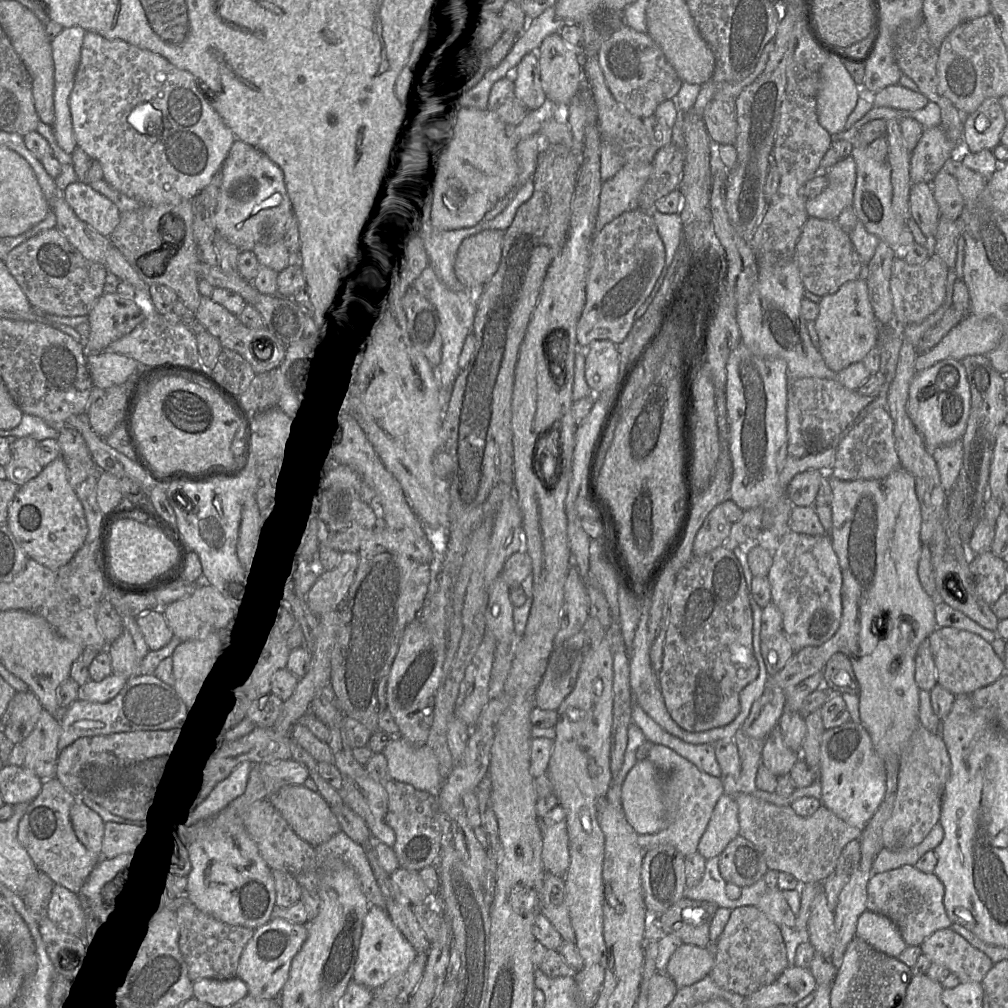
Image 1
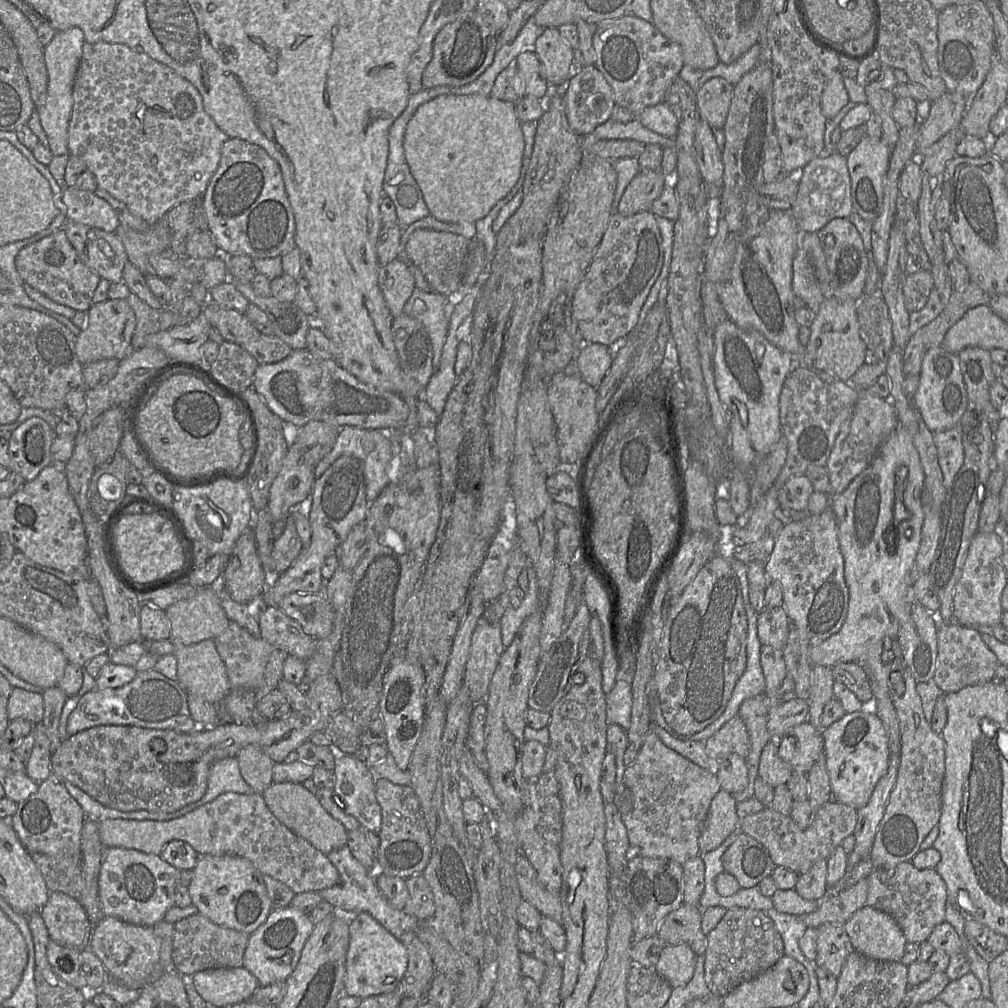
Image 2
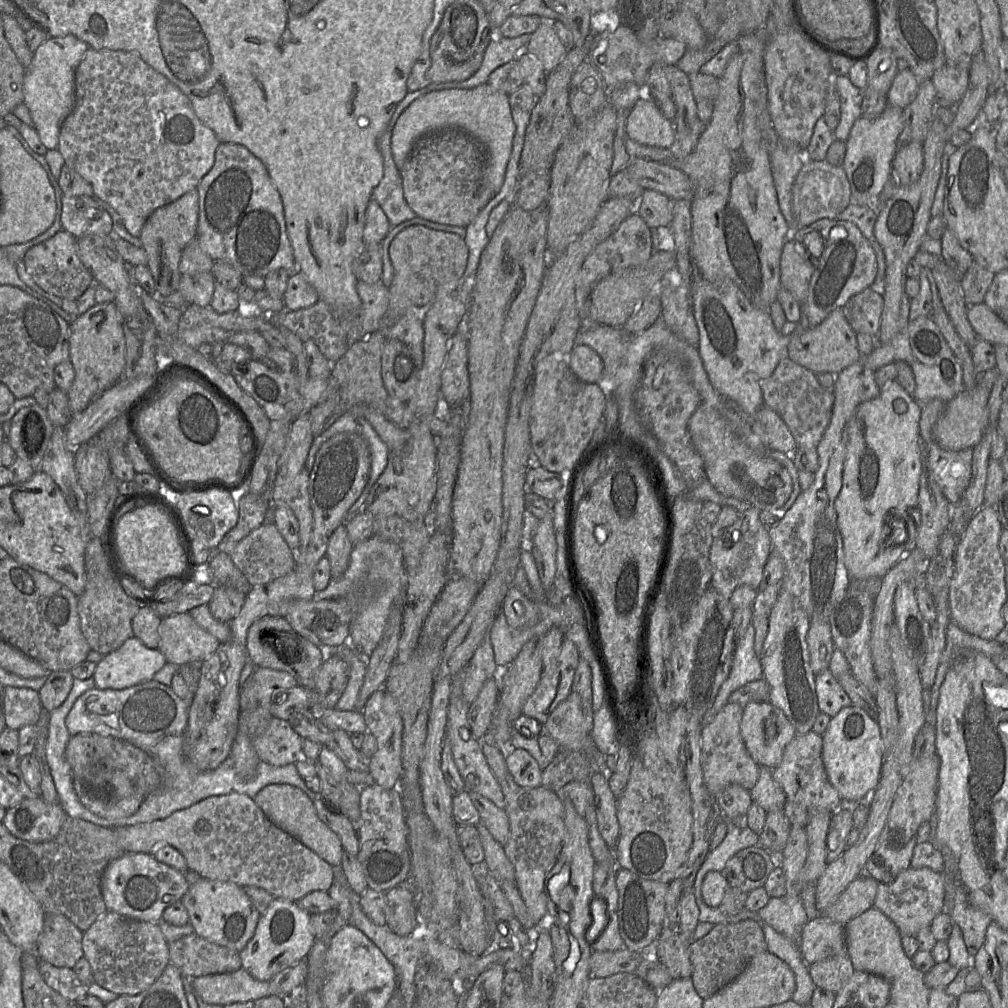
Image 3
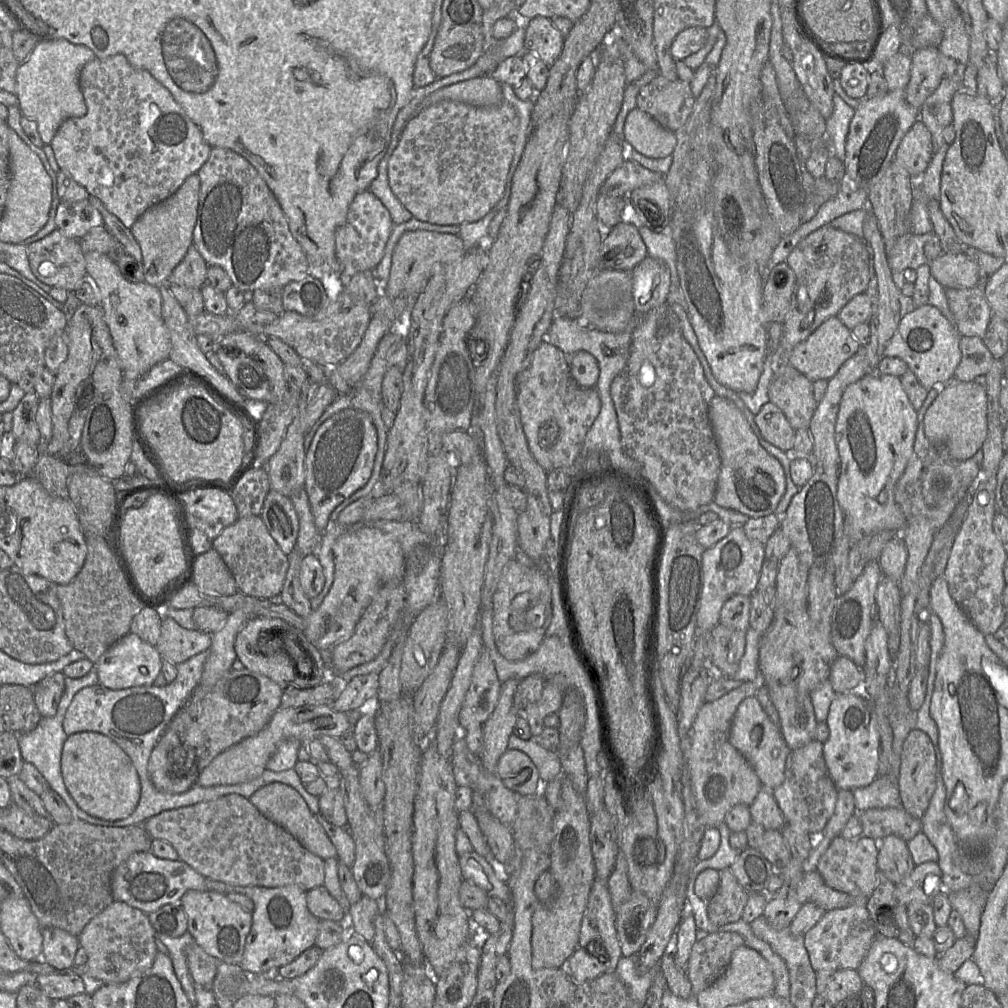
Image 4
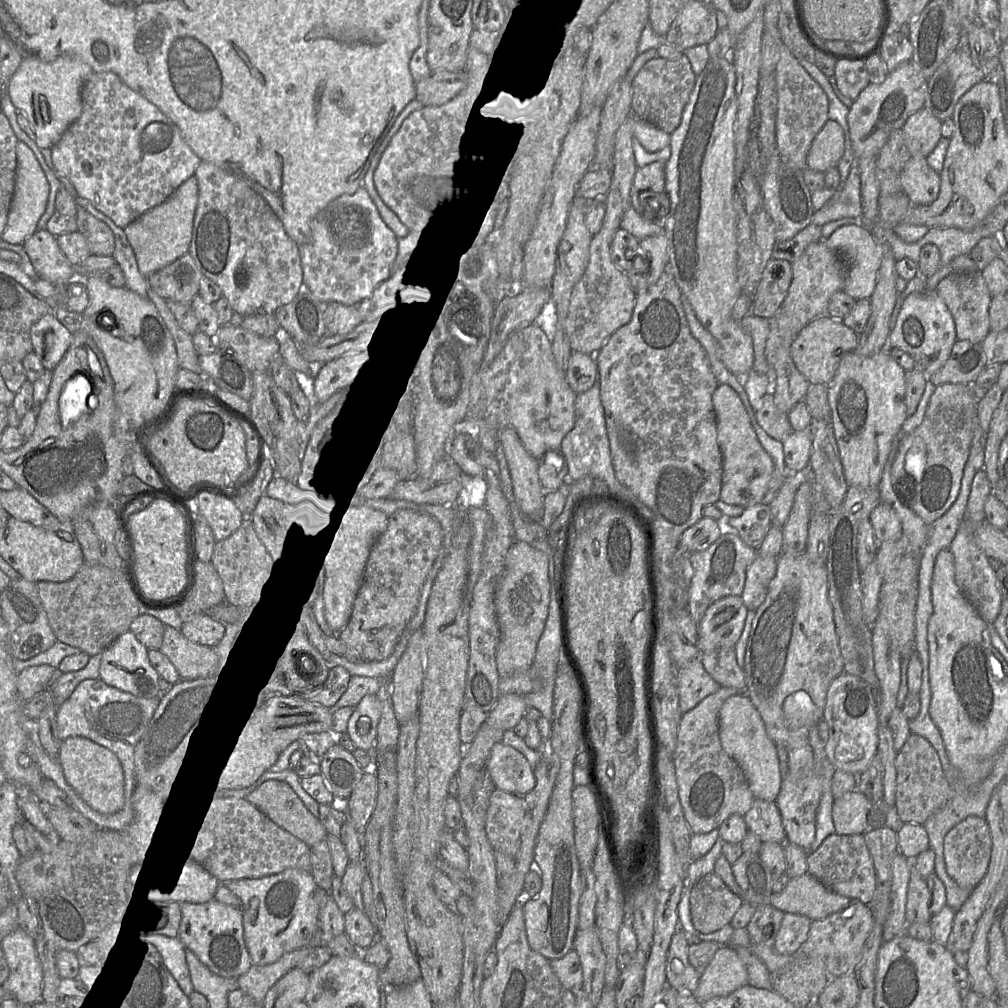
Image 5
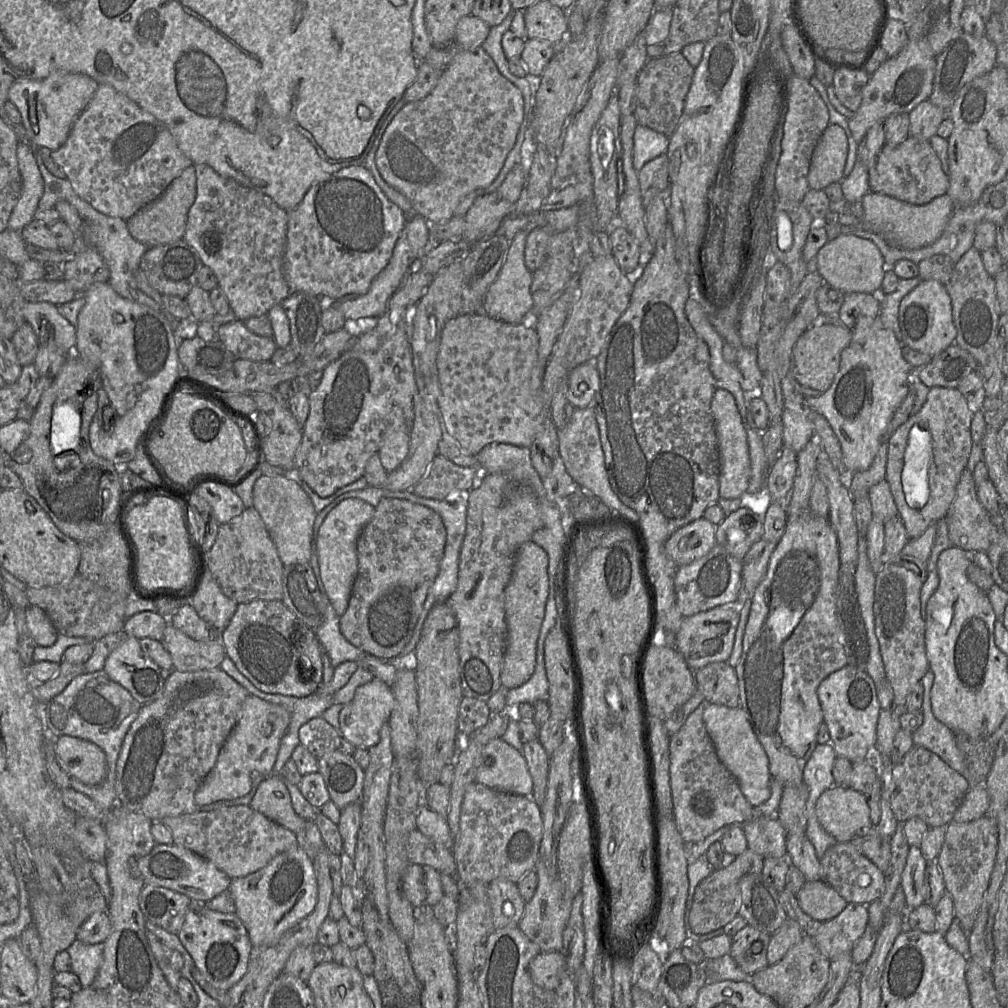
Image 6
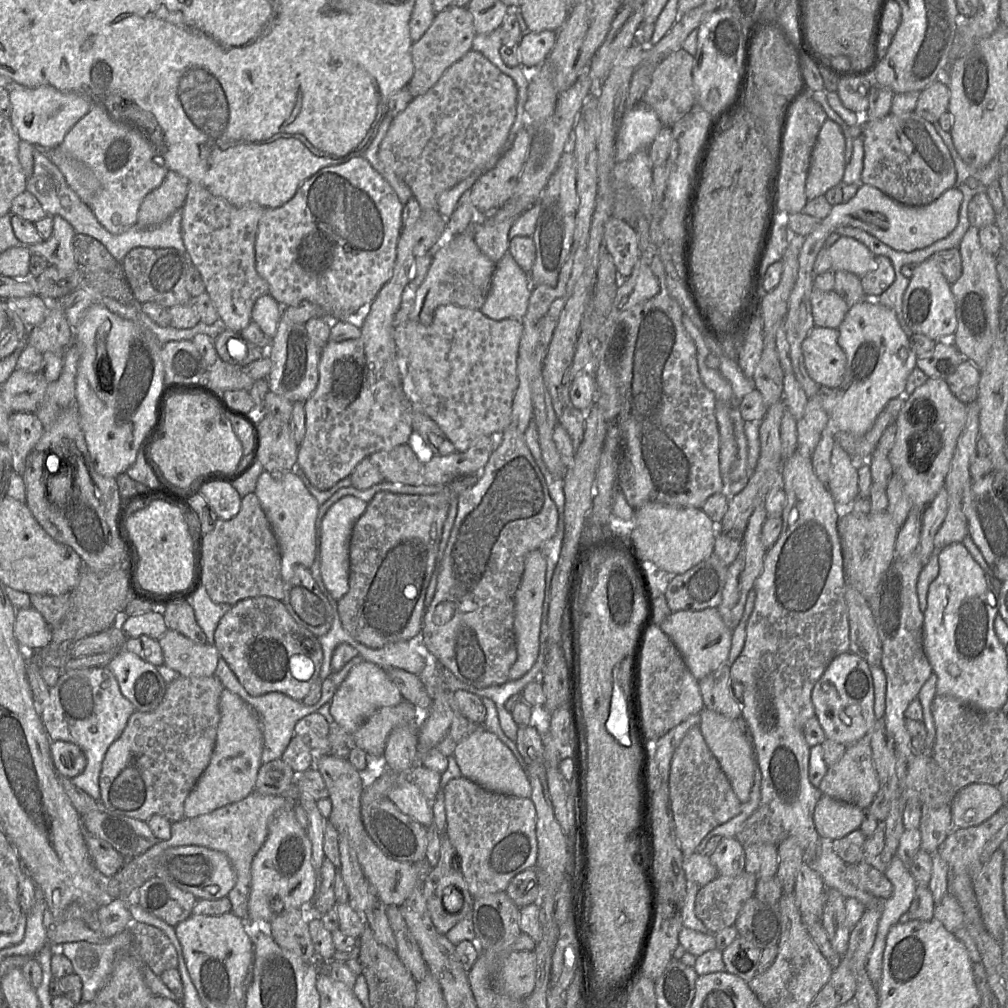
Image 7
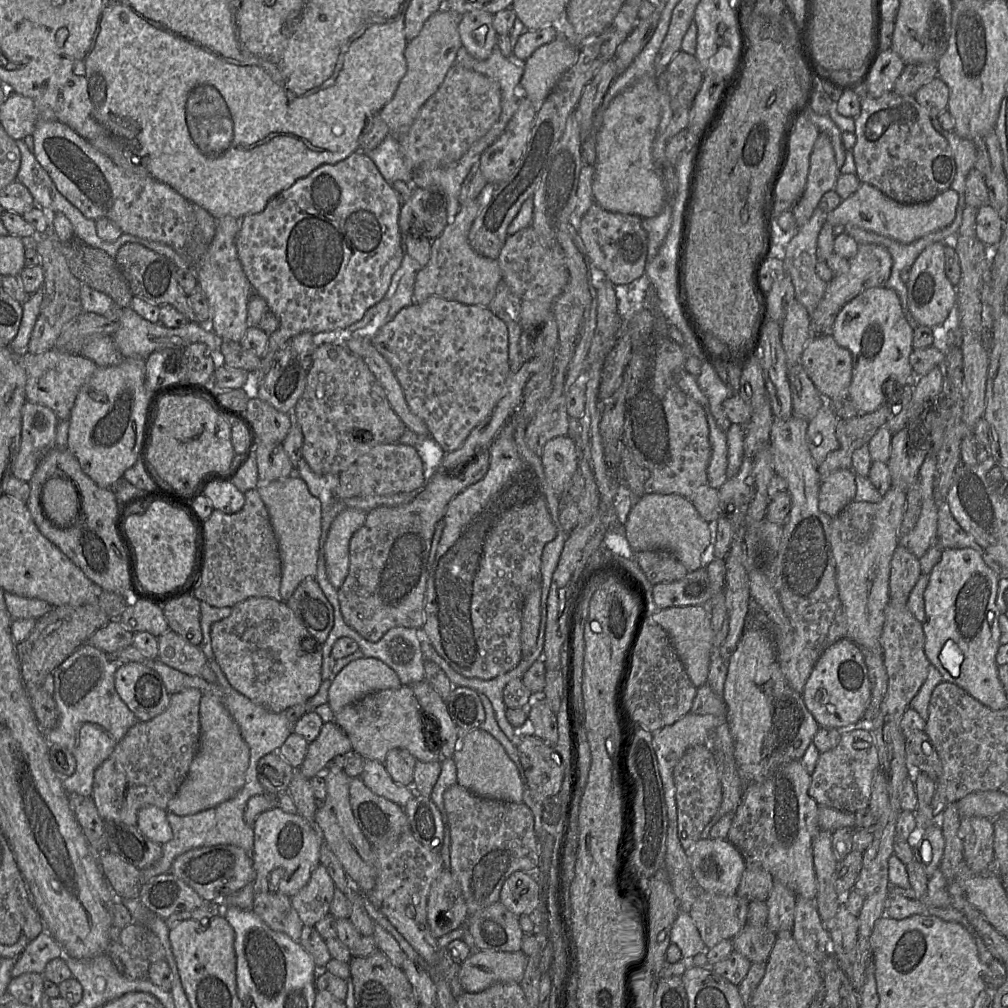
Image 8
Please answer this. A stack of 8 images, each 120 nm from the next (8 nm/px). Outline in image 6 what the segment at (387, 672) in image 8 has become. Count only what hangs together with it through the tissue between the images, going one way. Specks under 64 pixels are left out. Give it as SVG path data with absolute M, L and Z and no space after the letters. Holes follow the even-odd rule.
M378 678L359 686L351 702L345 704L339 714L340 735L356 748L369 749L379 741L382 725L388 721L395 698L390 685Z

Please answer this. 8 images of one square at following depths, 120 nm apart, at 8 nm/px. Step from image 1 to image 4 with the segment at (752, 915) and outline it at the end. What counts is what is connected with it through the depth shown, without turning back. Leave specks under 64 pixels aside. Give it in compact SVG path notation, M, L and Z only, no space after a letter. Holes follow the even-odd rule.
M736 932L708 933L702 940L695 941L687 963L687 975L693 995L705 990L722 976L730 963L732 953L741 946L744 946L744 939Z

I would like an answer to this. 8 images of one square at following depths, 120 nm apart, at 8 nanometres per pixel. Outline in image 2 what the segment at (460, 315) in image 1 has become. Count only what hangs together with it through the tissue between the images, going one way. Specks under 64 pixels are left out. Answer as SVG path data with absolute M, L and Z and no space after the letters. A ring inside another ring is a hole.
M415 287L403 307L402 313L420 321L427 330L433 346L434 369L439 367L450 317L455 306L456 304L449 304L447 296L425 292Z

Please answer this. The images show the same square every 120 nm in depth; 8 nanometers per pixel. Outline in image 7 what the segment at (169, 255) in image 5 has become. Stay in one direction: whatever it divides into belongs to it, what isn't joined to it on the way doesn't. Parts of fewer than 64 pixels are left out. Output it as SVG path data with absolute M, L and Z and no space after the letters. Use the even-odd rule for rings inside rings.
M168 171L162 184L143 199L136 226L155 227L182 209L187 198L190 181L176 172Z

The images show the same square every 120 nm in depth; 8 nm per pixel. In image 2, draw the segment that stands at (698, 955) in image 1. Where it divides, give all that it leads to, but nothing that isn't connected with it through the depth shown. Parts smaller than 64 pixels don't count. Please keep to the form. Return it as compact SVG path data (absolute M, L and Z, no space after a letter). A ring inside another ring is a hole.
M676 944L664 947L654 969L672 988L678 988L691 980L695 966L693 950L687 944Z

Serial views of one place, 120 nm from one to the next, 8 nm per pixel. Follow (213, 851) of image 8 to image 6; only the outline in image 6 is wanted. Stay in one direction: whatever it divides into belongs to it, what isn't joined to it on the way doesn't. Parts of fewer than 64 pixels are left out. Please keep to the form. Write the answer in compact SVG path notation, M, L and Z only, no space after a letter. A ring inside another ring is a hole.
M155 844L150 853L135 862L135 867L142 877L144 884L152 884L171 889L188 896L194 903L206 903L227 890L232 879L219 870L206 858L176 844Z

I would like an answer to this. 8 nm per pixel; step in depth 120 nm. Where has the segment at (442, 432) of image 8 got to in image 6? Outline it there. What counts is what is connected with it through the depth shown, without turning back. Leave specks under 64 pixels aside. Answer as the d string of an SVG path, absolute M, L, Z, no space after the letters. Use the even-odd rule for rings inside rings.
M470 313L451 318L442 329L436 357L436 369L438 375L438 403L443 428L459 442L460 446L473 454L478 454L485 446L493 442L530 448L537 433L542 429L548 415L548 409L542 394L543 374L540 374L538 368L539 340L535 329L529 327L529 324L532 324L534 320L525 318L521 323L510 324L492 319L485 313Z

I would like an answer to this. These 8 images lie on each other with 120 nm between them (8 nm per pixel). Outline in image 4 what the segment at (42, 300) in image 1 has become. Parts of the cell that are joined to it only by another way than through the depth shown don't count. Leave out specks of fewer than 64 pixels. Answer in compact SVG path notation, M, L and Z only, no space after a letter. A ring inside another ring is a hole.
M55 229L44 238L27 246L30 268L37 279L46 285L74 292L87 278L84 253L79 240L72 239Z

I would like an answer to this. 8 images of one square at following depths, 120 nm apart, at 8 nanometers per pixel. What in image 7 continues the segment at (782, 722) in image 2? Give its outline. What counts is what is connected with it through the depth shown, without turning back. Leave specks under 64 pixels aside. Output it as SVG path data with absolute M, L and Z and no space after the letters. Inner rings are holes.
M704 708L700 713L700 729L710 751L730 781L736 796L742 803L746 802L749 799L758 765L753 744L743 723L739 718L730 718L708 708Z

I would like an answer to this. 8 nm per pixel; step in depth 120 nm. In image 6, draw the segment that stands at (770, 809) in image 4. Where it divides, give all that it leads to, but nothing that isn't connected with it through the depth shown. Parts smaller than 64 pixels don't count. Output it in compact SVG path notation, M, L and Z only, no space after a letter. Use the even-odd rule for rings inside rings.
M776 816L760 817L743 823L747 849L763 858L786 856L786 832Z

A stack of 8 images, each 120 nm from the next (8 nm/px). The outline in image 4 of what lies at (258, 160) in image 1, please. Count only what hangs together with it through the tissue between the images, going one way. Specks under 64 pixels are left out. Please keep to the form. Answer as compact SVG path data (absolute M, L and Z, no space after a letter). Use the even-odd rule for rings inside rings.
M212 148L207 161L196 174L200 180L200 191L192 244L208 266L223 269L232 286L245 294L252 294L255 290L283 289L309 274L307 257L293 237L281 207L264 180L246 159L228 149Z

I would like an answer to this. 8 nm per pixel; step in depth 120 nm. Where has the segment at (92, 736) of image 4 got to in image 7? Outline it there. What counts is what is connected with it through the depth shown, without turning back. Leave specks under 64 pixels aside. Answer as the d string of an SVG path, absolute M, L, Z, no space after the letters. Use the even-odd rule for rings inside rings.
M61 740L52 741L50 752L59 776L72 779L84 771L87 760L77 745Z

